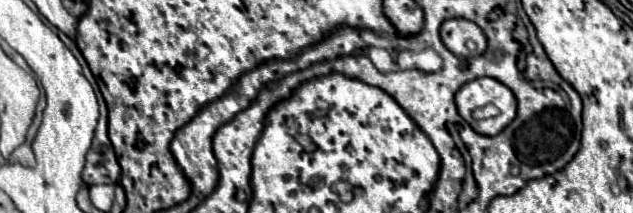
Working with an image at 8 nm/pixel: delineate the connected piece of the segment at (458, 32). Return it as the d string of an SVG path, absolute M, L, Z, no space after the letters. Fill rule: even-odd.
M453 18L453 20L445 20L441 26L441 40L443 44L461 58L469 58L469 56L481 56L487 48L487 38L483 34L483 30L465 18ZM473 40L477 44L475 52L469 52L465 42Z

